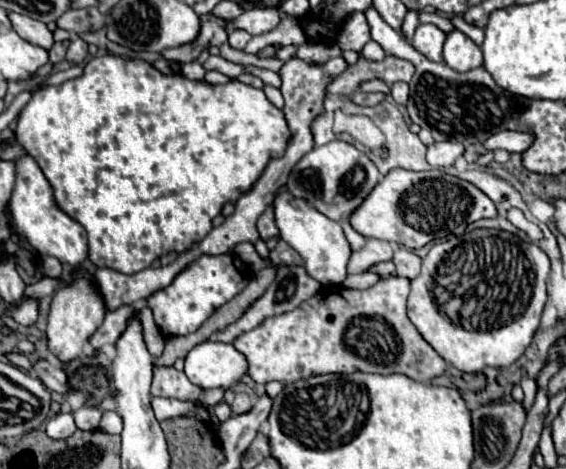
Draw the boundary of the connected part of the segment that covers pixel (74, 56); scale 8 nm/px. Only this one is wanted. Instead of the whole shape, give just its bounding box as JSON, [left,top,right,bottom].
[66,37,88,65]

